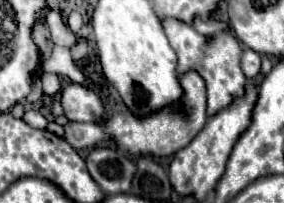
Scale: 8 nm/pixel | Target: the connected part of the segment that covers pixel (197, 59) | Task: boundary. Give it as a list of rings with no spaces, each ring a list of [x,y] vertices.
[[[163,17],[163,29],[165,35],[171,43],[171,47],[177,53],[177,73],[195,69],[201,73],[201,77],[207,83],[207,113],[215,115],[217,111],[225,109],[233,97],[243,95],[245,91],[245,75],[239,67],[239,59],[241,59],[241,45],[237,41],[235,45],[235,37],[229,33],[217,33],[211,43],[205,43],[205,37],[201,33],[197,33],[189,23],[173,19],[173,17]]]

